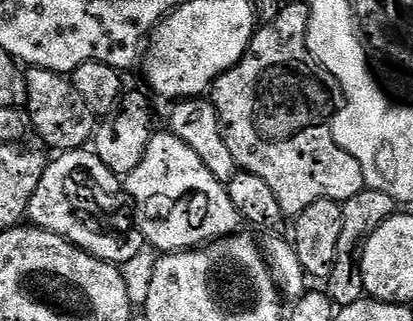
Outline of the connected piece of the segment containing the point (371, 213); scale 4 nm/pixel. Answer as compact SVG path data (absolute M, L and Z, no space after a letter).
M365 188L356 198L348 198L342 204L344 230L340 230L340 242L336 250L336 262L332 266L330 279L325 281L324 288L335 305L355 304L366 296L364 274L362 273L362 251L370 235L380 227L388 217L395 215L396 202L380 190Z

